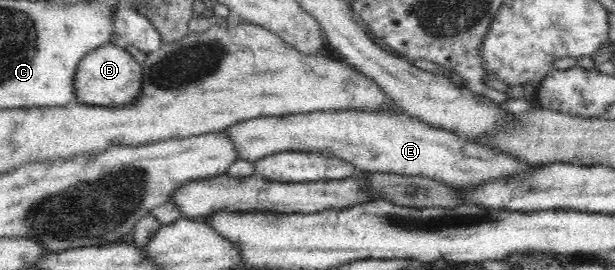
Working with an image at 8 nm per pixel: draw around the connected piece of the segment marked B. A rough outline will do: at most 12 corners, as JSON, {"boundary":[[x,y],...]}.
{"boundary":[[108,43],[74,69],[78,104],[123,107],[141,93],[142,68]]}

